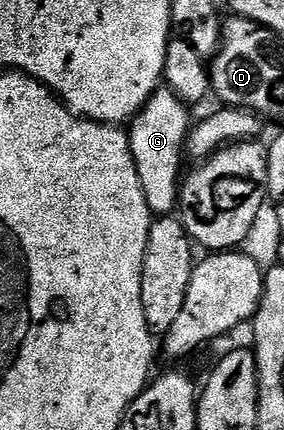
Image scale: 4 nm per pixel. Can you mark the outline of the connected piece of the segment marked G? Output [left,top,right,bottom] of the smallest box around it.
[127,86,190,217]

